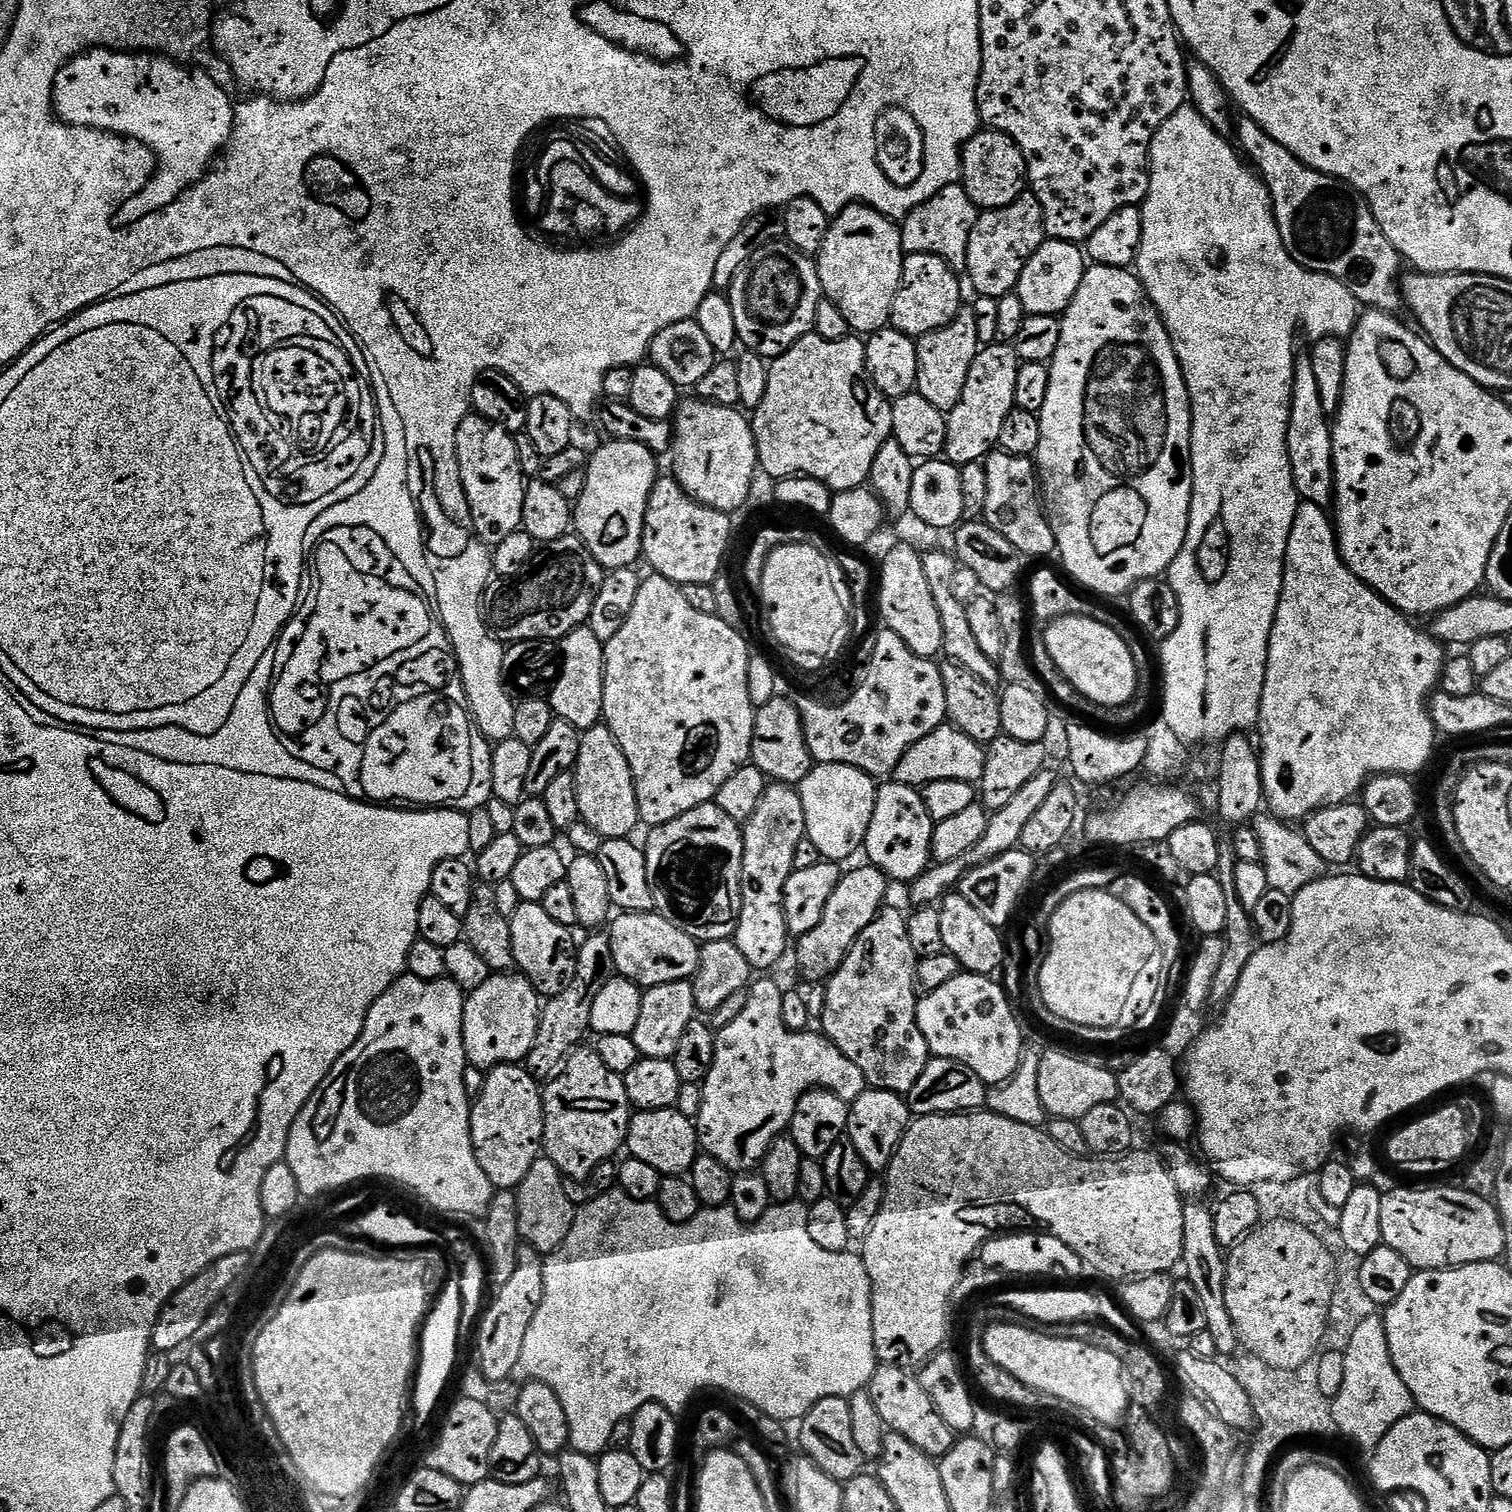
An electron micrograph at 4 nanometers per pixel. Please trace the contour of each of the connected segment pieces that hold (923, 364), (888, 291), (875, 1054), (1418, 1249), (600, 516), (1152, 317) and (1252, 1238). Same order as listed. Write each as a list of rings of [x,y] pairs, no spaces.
[[[968,306],[961,307],[960,312],[945,328],[934,330],[930,334],[919,337],[915,341],[917,350],[917,376],[915,391],[938,406],[938,410],[949,413],[958,406],[962,398],[962,390],[966,390],[966,374],[970,374],[970,366],[974,358],[982,351],[980,344],[980,324]]]
[[[854,204],[831,221],[816,260],[820,291],[842,310],[853,333],[871,334],[889,327],[905,255],[899,227],[874,208]]]
[[[885,906],[880,913],[858,934],[854,946],[840,963],[840,969],[832,973],[824,988],[824,1015],[822,1017],[823,1035],[828,1037],[866,1078],[869,1086],[881,1088],[887,1092],[907,1094],[922,1078],[922,1070],[926,1070],[930,1053],[926,1046],[926,1038],[918,1030],[916,1006],[918,989],[916,986],[916,966],[918,957],[913,944],[910,943],[908,916],[898,909]]]
[[[1462,1186],[1456,1188],[1396,1188],[1382,1195],[1382,1244],[1398,1250],[1414,1270],[1461,1268],[1467,1264],[1491,1264],[1504,1254],[1503,1224],[1492,1200],[1470,1194]]]
[[[609,439],[596,453],[586,460],[586,471],[583,473],[584,485],[582,494],[574,502],[574,532],[583,540],[590,554],[605,570],[630,568],[641,559],[642,534],[646,506],[650,502],[650,490],[654,490],[658,473],[652,467],[658,460],[657,453],[650,451],[640,442],[622,442]]]
[[[1092,264],[1085,271],[1084,281],[1078,286],[1078,294],[1070,302],[1068,311],[1060,320],[1058,350],[1050,361],[1050,390],[1046,390],[1046,402],[1039,412],[1042,426],[1042,442],[1034,463],[1038,473],[1038,483],[1042,493],[1042,503],[1050,526],[1054,530],[1056,552],[1064,563],[1063,571],[1073,576],[1081,589],[1100,596],[1120,596],[1132,591],[1135,584],[1143,580],[1155,580],[1167,573],[1168,567],[1178,558],[1182,542],[1186,542],[1186,530],[1192,505],[1192,403],[1186,390],[1182,366],[1174,354],[1170,334],[1158,314],[1158,310],[1148,301],[1144,286],[1135,271],[1126,268],[1111,268]]]
[[[1276,1219],[1268,1223],[1261,1223],[1259,1226],[1252,1229],[1247,1236],[1243,1237],[1239,1244],[1233,1245],[1227,1255],[1226,1270],[1225,1270],[1225,1298],[1226,1308],[1230,1312],[1230,1318],[1233,1319],[1233,1324],[1236,1327],[1239,1347],[1245,1353],[1262,1358],[1262,1362],[1266,1362],[1275,1368],[1282,1370],[1294,1370],[1295,1368],[1303,1368],[1313,1363],[1314,1357],[1321,1351],[1320,1343],[1324,1340],[1324,1331],[1329,1331],[1328,1315],[1331,1310],[1331,1296],[1334,1294],[1335,1288],[1335,1270],[1336,1261],[1334,1252],[1331,1252],[1324,1240],[1319,1236],[1315,1236],[1306,1225],[1300,1225],[1298,1221],[1287,1219]]]

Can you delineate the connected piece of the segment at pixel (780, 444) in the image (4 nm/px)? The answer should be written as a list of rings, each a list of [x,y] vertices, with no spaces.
[[[809,334],[771,361],[766,382],[766,398],[762,398],[762,402],[750,416],[753,436],[756,439],[759,467],[765,477],[771,477],[773,481],[777,481],[784,480],[788,476],[809,476],[831,488],[833,493],[859,488],[871,477],[874,458],[878,458],[878,450],[882,450],[882,446],[892,434],[892,406],[890,400],[872,384],[865,368],[864,352],[865,341],[856,334],[850,334],[845,340],[838,342],[830,342],[821,336]]]

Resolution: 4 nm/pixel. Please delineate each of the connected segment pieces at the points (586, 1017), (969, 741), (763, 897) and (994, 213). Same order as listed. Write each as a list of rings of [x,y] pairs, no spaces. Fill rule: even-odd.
[[[588,934],[584,944],[579,945],[576,953],[576,976],[556,996],[551,997],[541,1007],[538,1030],[534,1046],[526,1061],[528,1073],[537,1078],[548,1078],[563,1065],[581,1043],[584,1035],[590,1032],[590,1010],[598,990],[613,975],[612,947],[607,935]],[[580,1040],[580,1041],[579,1041]],[[544,1076],[544,1077],[543,1077]]]
[[[944,723],[938,730],[926,734],[922,742],[914,742],[906,754],[902,754],[902,762],[898,762],[894,778],[899,784],[909,784],[911,788],[923,789],[930,782],[942,782],[953,780],[954,782],[966,782],[979,785],[982,774],[986,770],[986,758],[988,757],[985,745],[974,742],[974,738],[966,738],[962,730]]]
[[[769,783],[768,789],[762,794],[762,802],[758,802],[758,810],[742,825],[744,834],[744,857],[742,858],[742,910],[736,919],[735,941],[738,950],[746,957],[746,962],[754,970],[772,968],[784,956],[784,951],[789,951],[790,937],[786,926],[784,913],[784,887],[794,871],[794,850],[798,842],[806,838],[806,814],[802,810],[802,798],[795,787]]]
[[[1025,194],[1019,200],[1015,200],[1010,206],[985,211],[976,221],[974,230],[970,234],[970,246],[968,247],[966,276],[972,279],[972,284],[976,287],[977,294],[999,298],[1015,293],[1016,283],[1026,266],[1026,262],[1030,262],[1030,258],[1038,250],[1038,246],[1044,244],[1045,239],[1044,211],[1038,202],[1038,198],[1034,195]]]

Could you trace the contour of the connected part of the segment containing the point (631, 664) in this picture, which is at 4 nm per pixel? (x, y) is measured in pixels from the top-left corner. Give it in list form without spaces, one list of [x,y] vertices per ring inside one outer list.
[[[648,574],[640,581],[638,598],[634,598],[634,610],[630,610],[630,618],[604,645],[604,714],[603,723],[614,734],[622,754],[626,754],[626,762],[632,771],[632,781],[636,787],[636,801],[640,811],[640,819],[650,825],[665,824],[686,810],[694,810],[698,806],[715,801],[718,790],[730,774],[749,763],[752,754],[752,739],[754,738],[754,718],[757,705],[750,702],[750,686],[746,686],[746,670],[750,649],[739,631],[726,626],[717,615],[701,614],[686,602],[686,594],[681,585],[670,582],[655,574]]]

